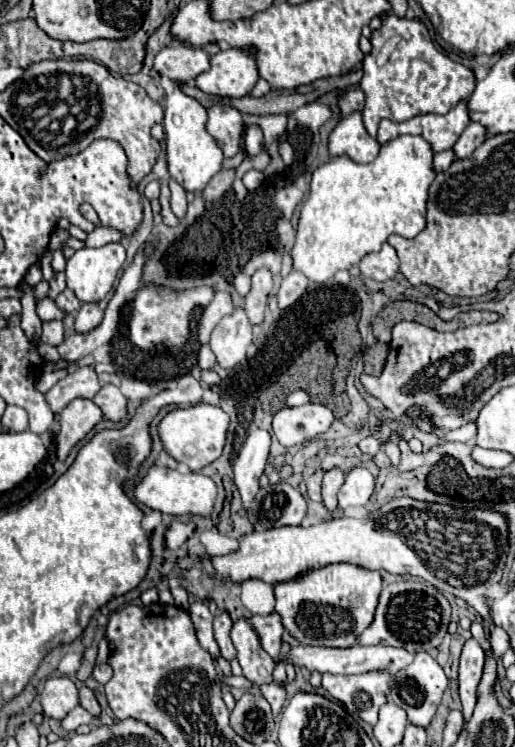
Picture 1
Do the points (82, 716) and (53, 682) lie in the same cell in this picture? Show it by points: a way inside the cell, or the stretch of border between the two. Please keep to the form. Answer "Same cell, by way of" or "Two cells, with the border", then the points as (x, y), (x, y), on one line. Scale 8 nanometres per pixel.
Two cells, with the border (59, 722), (79, 704)

